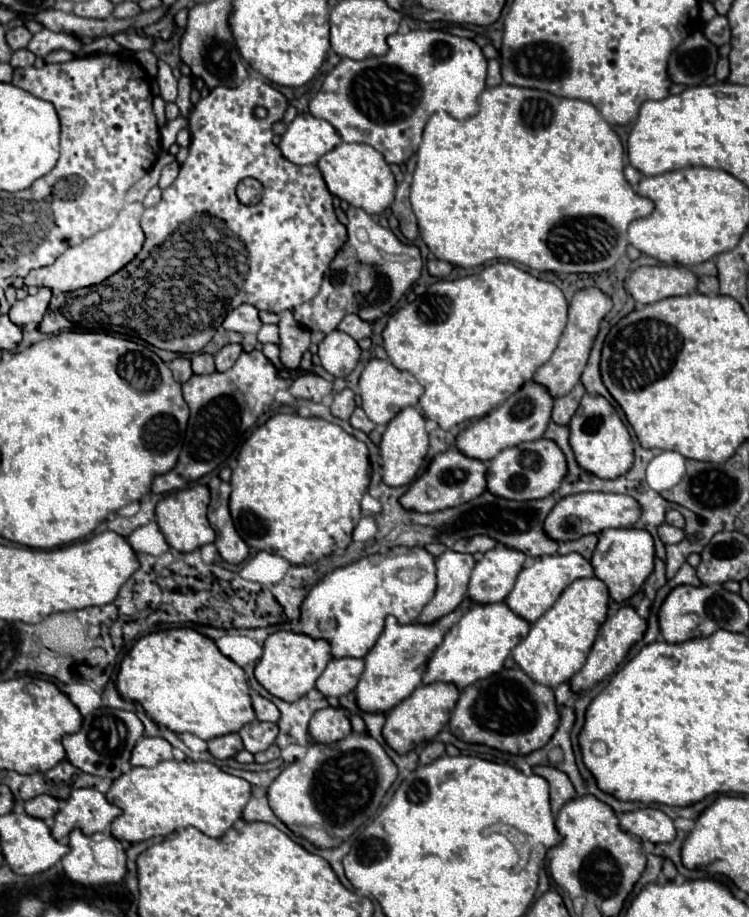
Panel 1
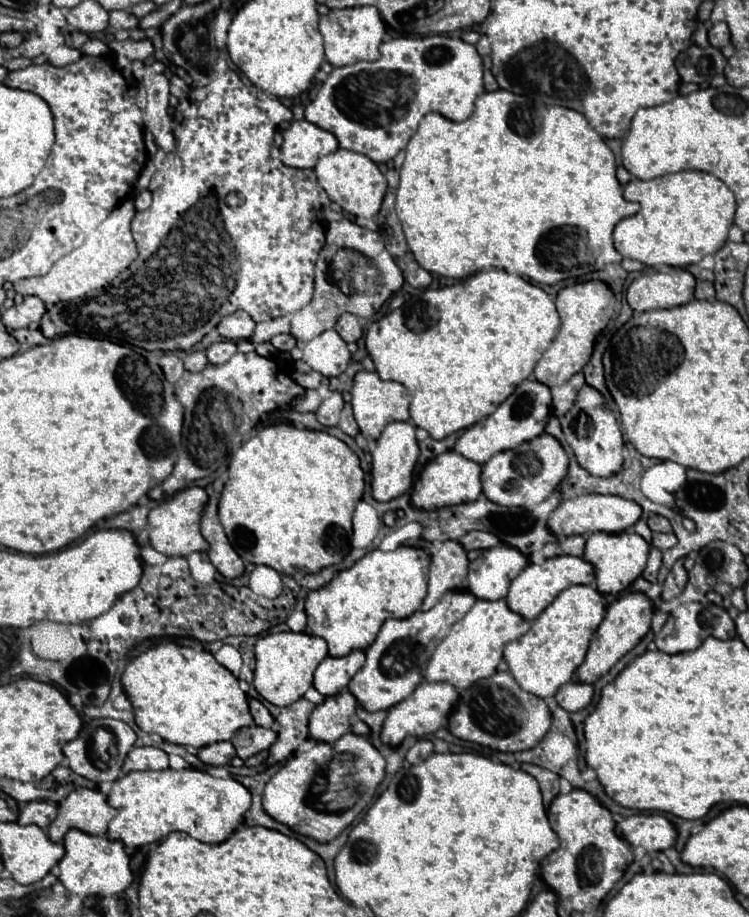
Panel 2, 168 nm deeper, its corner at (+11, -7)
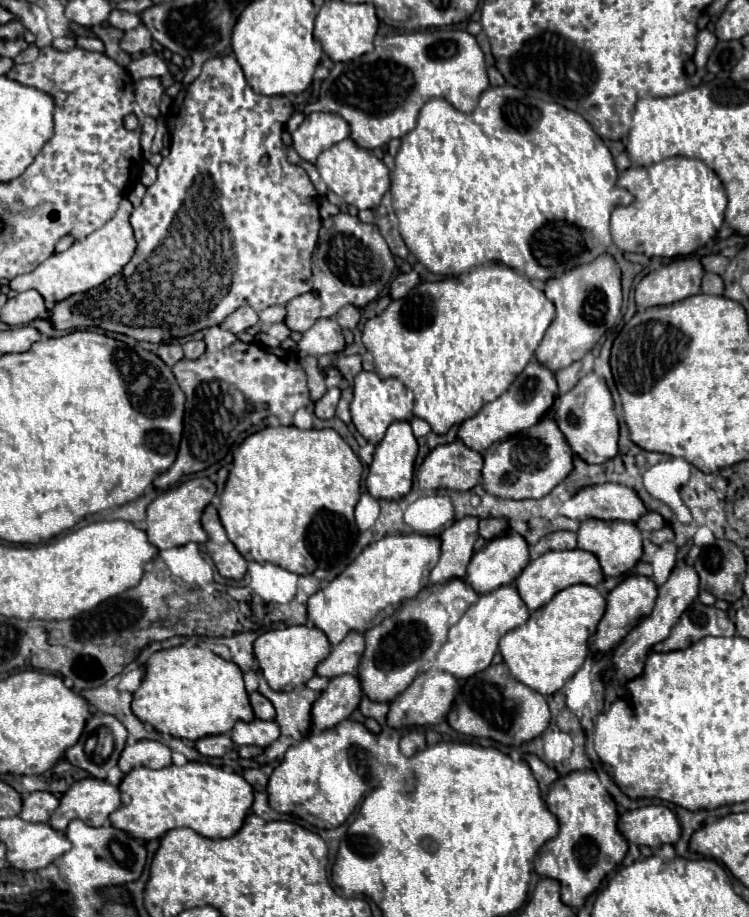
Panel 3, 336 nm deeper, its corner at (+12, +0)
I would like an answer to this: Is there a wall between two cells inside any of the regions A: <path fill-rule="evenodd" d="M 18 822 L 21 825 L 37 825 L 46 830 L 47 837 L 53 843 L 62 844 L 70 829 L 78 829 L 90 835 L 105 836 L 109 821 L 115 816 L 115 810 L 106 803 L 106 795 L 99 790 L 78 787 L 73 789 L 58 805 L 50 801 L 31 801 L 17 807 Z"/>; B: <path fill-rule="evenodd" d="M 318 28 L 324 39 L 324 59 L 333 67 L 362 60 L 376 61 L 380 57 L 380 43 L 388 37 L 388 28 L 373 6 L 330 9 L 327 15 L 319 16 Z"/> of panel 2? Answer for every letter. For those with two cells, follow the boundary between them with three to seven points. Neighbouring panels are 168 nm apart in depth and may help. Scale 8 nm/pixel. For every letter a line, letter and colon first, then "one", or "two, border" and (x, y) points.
A: two, border (57, 805), (54, 819), (46, 829)
B: one

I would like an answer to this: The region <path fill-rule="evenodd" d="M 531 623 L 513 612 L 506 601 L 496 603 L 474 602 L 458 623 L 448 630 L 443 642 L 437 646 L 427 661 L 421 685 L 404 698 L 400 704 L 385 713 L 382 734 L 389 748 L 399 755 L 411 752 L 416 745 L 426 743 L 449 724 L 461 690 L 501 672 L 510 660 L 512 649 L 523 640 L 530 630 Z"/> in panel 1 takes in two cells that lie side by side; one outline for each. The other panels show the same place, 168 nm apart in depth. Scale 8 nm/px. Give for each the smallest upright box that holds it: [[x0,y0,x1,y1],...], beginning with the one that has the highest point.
[[422,601,531,690],[382,682,460,755]]

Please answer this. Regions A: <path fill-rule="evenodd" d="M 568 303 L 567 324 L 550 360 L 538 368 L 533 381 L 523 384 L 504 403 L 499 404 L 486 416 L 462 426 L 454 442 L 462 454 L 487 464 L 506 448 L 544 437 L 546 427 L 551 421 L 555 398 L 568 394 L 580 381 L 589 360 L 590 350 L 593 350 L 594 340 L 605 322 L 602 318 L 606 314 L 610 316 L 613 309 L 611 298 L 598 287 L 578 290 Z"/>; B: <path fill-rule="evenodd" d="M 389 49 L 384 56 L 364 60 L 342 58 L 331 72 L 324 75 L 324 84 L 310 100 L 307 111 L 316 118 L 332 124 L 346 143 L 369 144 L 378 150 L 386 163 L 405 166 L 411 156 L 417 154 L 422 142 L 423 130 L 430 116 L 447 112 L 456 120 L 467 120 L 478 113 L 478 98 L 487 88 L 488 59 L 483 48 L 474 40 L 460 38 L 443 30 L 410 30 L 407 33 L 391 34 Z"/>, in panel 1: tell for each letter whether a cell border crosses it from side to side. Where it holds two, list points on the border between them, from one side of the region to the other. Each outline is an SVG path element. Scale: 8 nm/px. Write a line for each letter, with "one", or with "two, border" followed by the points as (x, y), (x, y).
A: two, border (533, 381), (541, 383), (554, 398)
B: one

